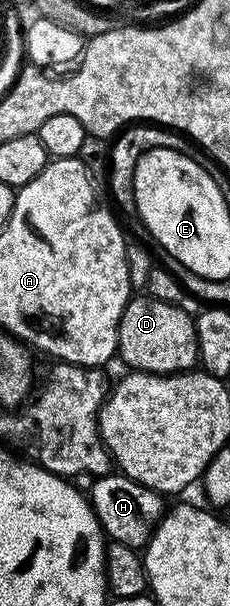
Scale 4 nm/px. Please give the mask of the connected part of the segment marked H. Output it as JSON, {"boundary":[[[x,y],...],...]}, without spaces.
{"boundary":[[[121,473],[99,475],[91,483],[94,484],[88,490],[90,508],[96,513],[107,540],[135,549],[145,548],[151,533],[163,517],[163,496]]]}

